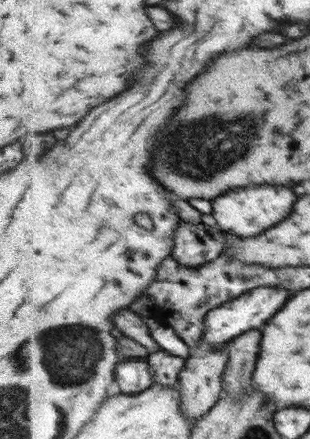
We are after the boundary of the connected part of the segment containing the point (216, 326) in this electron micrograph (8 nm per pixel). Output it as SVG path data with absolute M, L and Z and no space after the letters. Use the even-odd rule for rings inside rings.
M260 287L212 309L208 315L207 335L204 338L206 348L226 348L226 345L239 335L246 334L250 330L262 329L268 323L268 319L272 319L276 311L280 311L286 305L288 297L290 293L282 287Z

